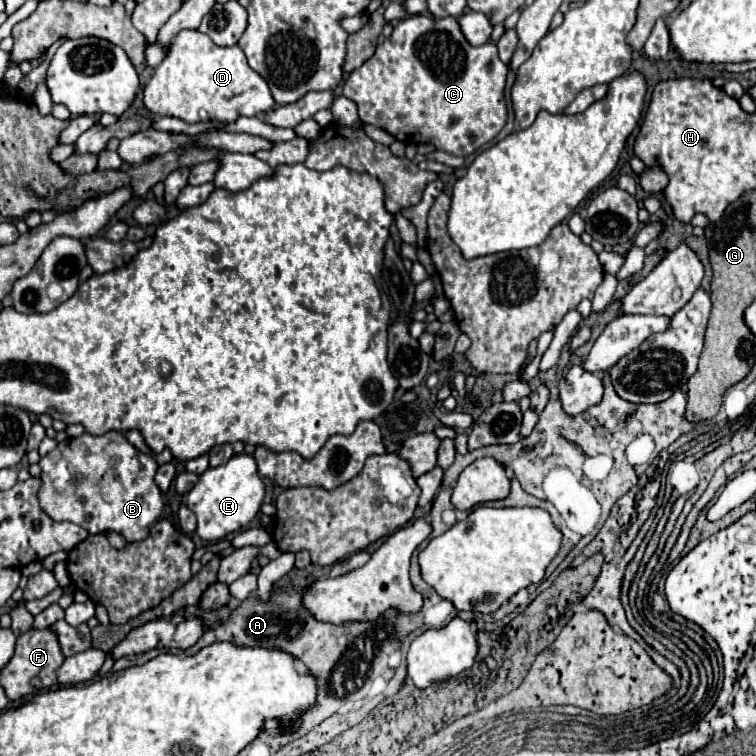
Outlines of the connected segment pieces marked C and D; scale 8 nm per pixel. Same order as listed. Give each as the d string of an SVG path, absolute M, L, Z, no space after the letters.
M409 16L403 18L391 38L377 46L375 54L357 70L349 74L343 84L343 96L351 98L359 108L359 118L371 126L379 126L405 144L433 144L453 156L469 156L483 144L491 142L507 122L505 104L505 78L507 64L501 62L495 42L487 42L479 48L471 46L457 18L433 18L433 16Z
M189 30L177 35L165 60L155 68L151 80L143 88L145 106L151 114L175 116L187 124L211 122L231 124L237 116L259 116L275 106L267 82L247 64L239 46L215 46L207 34Z

